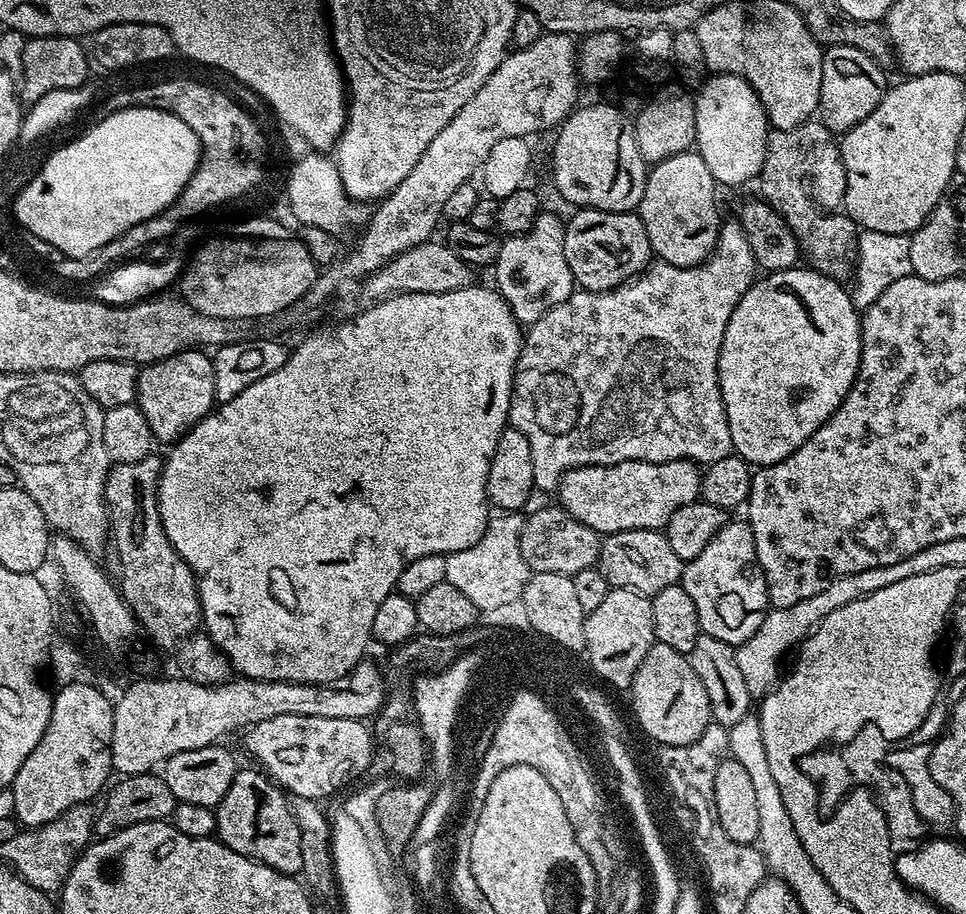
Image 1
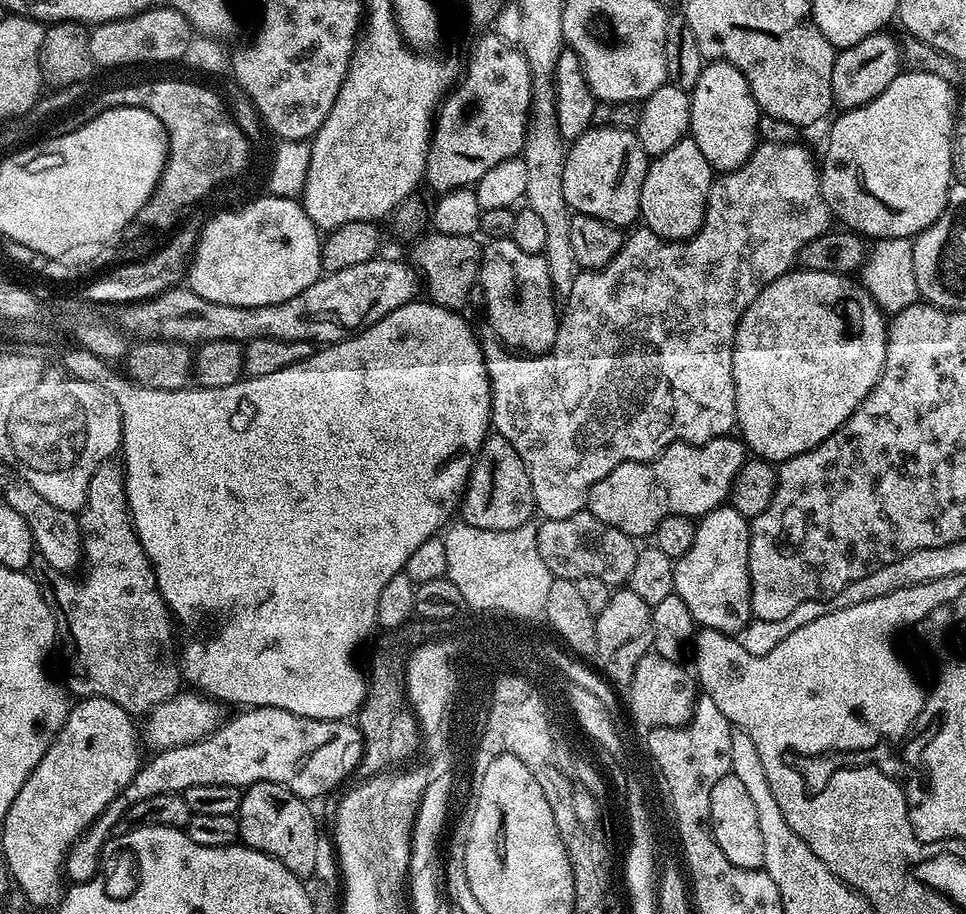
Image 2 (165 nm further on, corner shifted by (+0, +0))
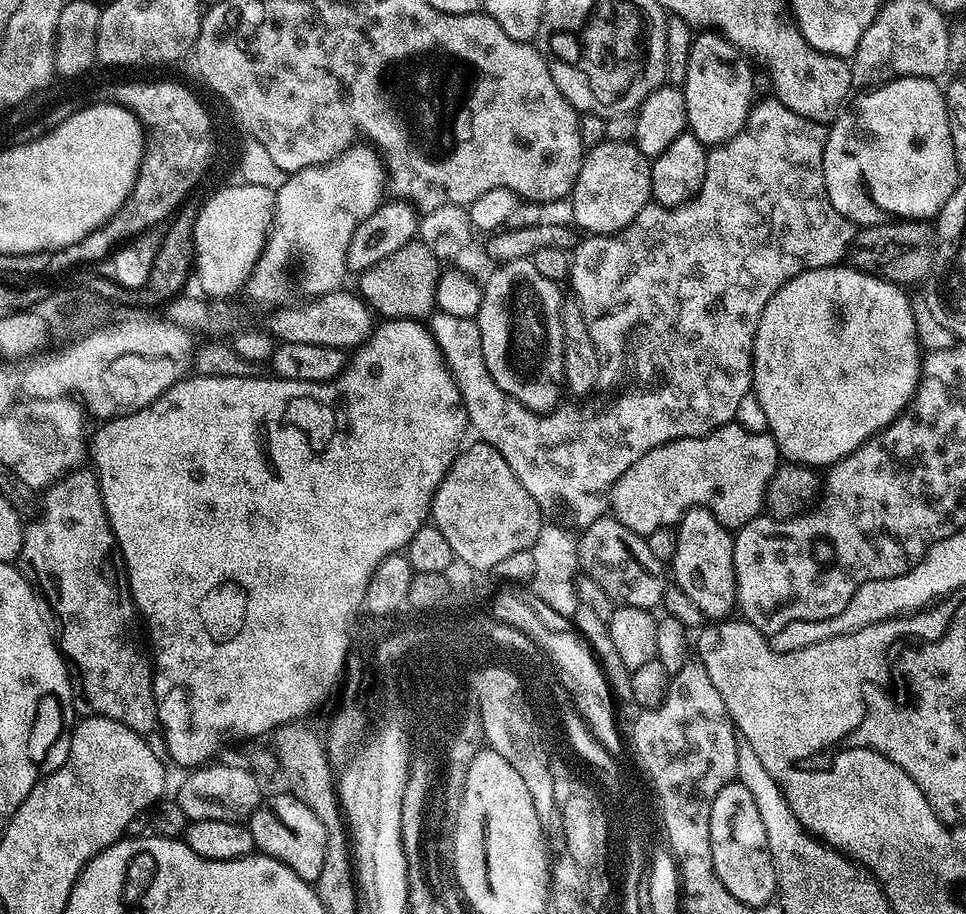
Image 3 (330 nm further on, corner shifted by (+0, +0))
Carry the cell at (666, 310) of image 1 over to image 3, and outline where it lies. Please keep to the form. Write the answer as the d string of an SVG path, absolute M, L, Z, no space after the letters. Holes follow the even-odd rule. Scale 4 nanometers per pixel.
M775 98L753 103L752 113L744 123L744 129L737 136L730 138L725 144L715 145L708 153L706 162L706 178L696 195L687 204L679 204L676 208L663 208L662 205L649 202L620 232L610 236L589 235L575 245L570 256L570 285L574 298L582 306L582 314L588 320L590 338L594 338L594 346L600 355L602 372L613 380L612 392L600 392L589 395L580 404L560 402L555 408L541 414L522 406L510 394L503 392L490 378L482 358L482 334L479 323L473 318L457 318L454 314L446 314L439 310L433 311L430 317L430 331L448 368L452 371L454 382L462 394L464 409L468 415L471 431L477 432L483 443L494 446L506 458L506 466L514 470L518 482L526 486L530 498L538 502L541 512L551 523L561 525L569 530L583 530L590 526L599 516L605 515L610 508L610 493L614 482L642 458L642 454L650 454L650 450L661 448L671 440L681 440L691 436L705 436L708 432L720 428L724 424L733 423L737 419L736 411L744 399L749 399L752 387L752 347L758 330L758 322L762 318L762 310L776 291L786 282L790 282L798 274L809 272L811 268L831 268L839 265L840 260L849 255L854 239L854 225L847 220L834 206L828 197L824 181L824 151L828 128L814 122L810 118L802 118L802 114L794 114L784 103Z

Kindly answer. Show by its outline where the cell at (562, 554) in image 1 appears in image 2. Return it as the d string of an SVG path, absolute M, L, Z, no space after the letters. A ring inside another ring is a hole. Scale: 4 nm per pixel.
M587 510L570 518L544 520L536 529L536 537L542 562L546 562L553 577L561 580L602 578L609 586L624 586L634 570L637 541L614 526L606 526L606 522L594 518Z

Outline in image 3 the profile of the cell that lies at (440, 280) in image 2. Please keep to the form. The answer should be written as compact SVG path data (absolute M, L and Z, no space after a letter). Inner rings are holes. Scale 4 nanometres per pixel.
M419 239L394 250L387 258L382 258L374 266L359 273L358 295L373 313L381 312L381 317L394 320L420 320L431 317L436 308L436 287L442 271L441 261L436 259Z

